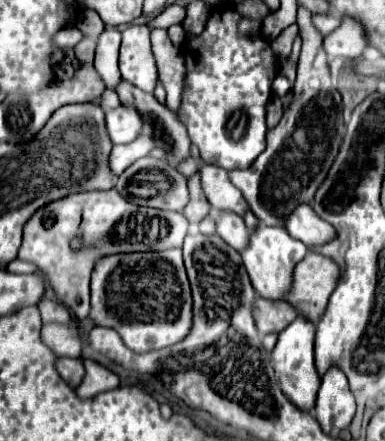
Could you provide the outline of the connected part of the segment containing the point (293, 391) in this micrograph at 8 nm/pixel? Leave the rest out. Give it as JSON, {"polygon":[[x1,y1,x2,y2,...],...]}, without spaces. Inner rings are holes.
{"polygon":[[296,317,284,331,280,331,278,343,272,351,272,363,284,395,304,411,312,409,320,387,320,375,314,365,314,325,302,317]]}

